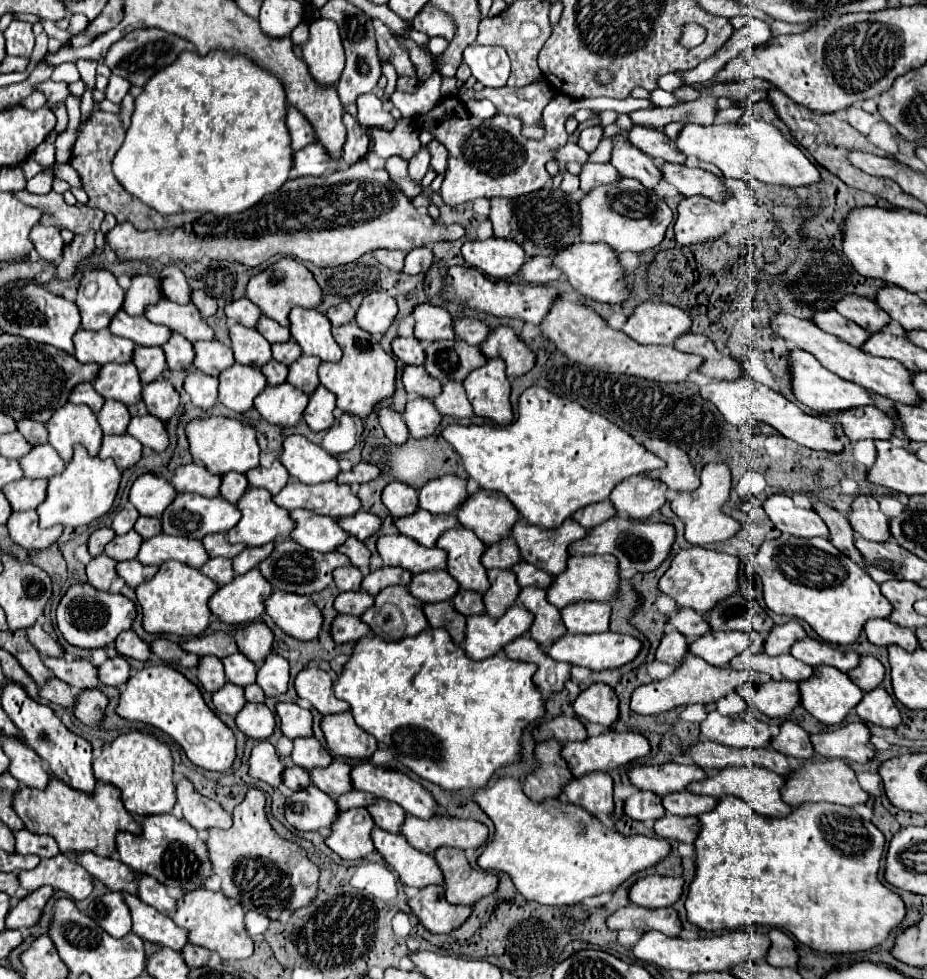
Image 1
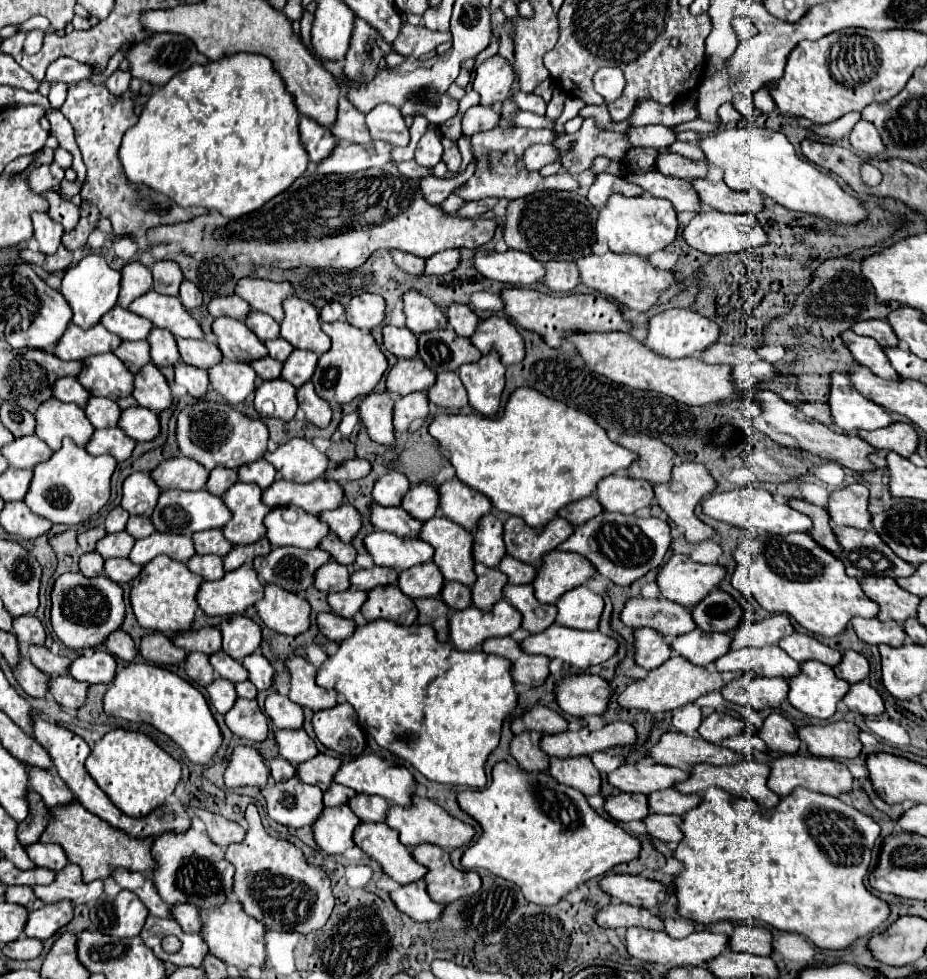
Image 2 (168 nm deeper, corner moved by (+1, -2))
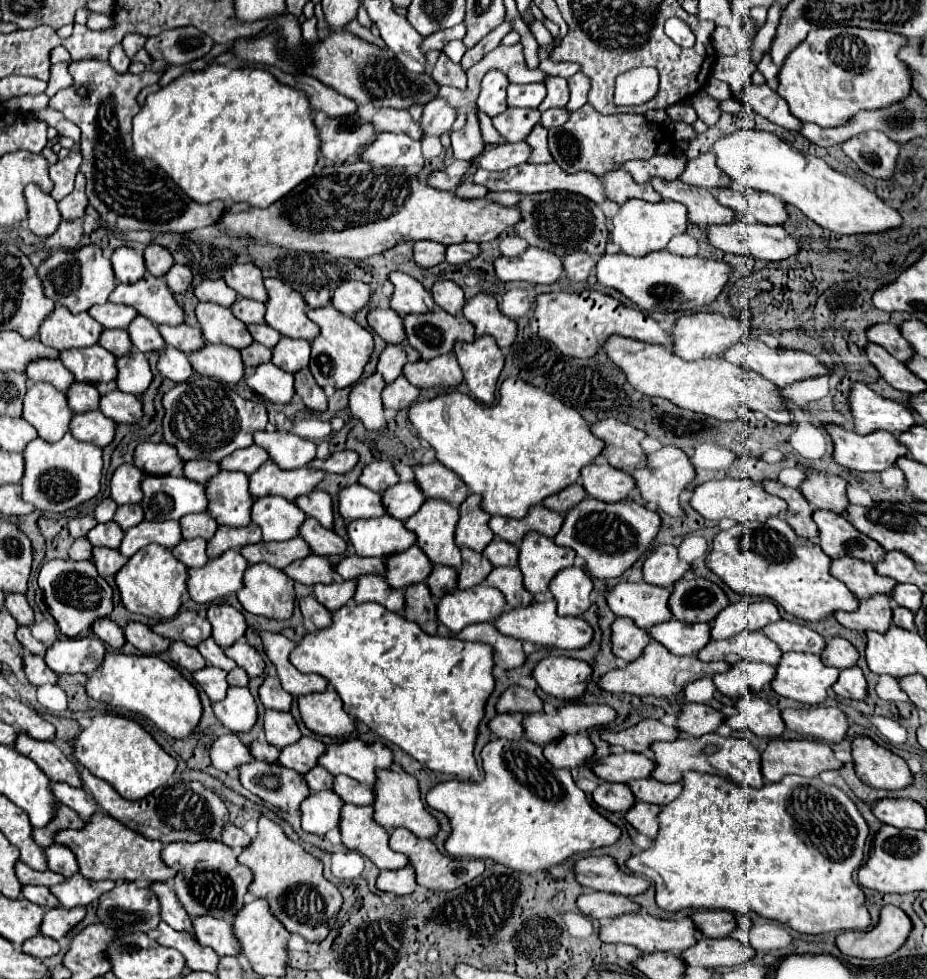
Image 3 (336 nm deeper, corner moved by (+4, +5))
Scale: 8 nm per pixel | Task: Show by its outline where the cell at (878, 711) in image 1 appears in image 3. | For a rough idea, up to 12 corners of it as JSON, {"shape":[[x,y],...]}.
{"shape":[[859,666],[839,674],[833,690],[841,698],[865,700],[867,682]]}

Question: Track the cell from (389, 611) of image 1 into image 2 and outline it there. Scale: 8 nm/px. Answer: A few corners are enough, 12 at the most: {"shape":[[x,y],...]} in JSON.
{"shape":[[396,585],[368,593],[366,621],[414,625],[418,609]]}

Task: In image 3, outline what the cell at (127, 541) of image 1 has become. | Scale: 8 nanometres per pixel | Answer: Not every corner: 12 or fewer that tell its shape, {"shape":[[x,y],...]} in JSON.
{"shape":[[115,522],[97,524],[87,540],[93,546],[119,548],[123,530]]}

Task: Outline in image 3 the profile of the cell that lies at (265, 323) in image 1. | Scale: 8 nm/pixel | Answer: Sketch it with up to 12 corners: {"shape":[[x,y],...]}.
{"shape":[[237,298],[231,312],[245,324],[265,324],[263,302]]}

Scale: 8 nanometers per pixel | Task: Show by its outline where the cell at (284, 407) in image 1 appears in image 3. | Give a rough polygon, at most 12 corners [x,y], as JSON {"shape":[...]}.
{"shape":[[259,364],[247,386],[267,402],[291,402],[293,374]]}

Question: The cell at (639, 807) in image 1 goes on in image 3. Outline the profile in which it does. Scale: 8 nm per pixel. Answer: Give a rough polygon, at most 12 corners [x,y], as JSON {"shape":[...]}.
{"shape":[[601,782],[593,802],[609,812],[627,812],[635,796],[627,784]]}

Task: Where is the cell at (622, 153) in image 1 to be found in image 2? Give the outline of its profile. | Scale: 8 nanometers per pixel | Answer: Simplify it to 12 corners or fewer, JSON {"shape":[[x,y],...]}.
{"shape":[[660,171],[624,175],[646,193],[668,199],[678,213],[700,211],[686,179]]}

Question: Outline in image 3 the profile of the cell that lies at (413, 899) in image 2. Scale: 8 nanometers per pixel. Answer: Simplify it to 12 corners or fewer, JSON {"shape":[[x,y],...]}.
{"shape":[[411,866],[383,870],[377,890],[397,896],[411,894],[417,886]]}

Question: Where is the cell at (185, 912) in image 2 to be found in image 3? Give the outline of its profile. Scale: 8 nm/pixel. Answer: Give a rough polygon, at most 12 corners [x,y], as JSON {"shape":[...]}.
{"shape":[[193,918],[199,944],[219,956],[241,954],[231,922]]}

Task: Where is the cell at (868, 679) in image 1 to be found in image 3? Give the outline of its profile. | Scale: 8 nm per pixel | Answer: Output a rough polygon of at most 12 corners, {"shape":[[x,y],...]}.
{"shape":[[839,636],[827,640],[825,666],[855,666],[859,652]]}

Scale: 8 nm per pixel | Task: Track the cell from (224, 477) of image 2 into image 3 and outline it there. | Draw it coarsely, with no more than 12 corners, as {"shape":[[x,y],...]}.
{"shape":[[187,460],[183,476],[205,484],[219,470],[209,460]]}

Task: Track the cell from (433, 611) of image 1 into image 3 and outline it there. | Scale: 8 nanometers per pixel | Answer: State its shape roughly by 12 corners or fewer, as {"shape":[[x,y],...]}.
{"shape":[[427,584],[405,588],[405,620],[437,632],[437,606]]}

